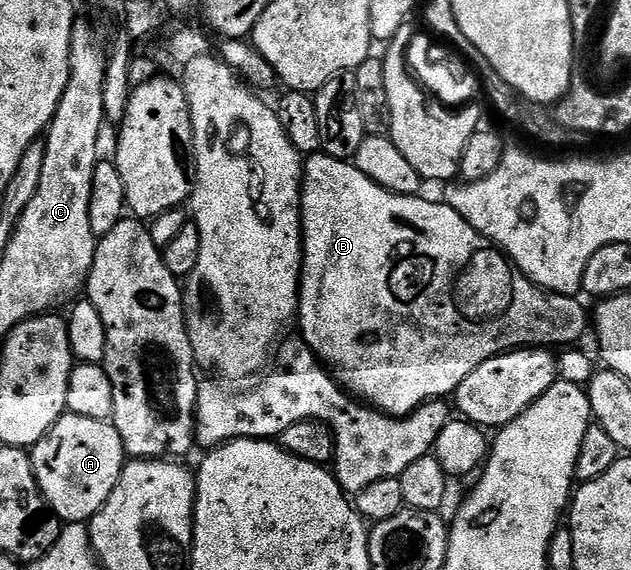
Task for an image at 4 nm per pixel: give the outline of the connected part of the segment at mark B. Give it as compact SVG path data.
M312 154L303 161L304 178L300 181L300 231L304 233L304 262L300 269L300 307L298 309L298 325L300 324L299 335L310 346L310 350L316 355L316 359L328 369L328 373L336 379L336 383L348 393L349 396L363 402L367 407L383 413L385 416L408 416L416 409L428 403L429 400L438 400L448 398L456 391L456 387L463 382L467 376L492 356L498 356L502 352L510 352L518 348L527 348L529 346L553 346L552 344L564 344L560 346L572 346L575 340L580 340L584 336L584 331L589 331L590 316L584 313L584 308L579 304L579 299L569 296L558 296L549 294L543 288L536 287L523 272L517 270L512 261L495 247L490 240L484 239L479 232L475 232L466 222L466 218L462 218L462 214L458 214L447 202L435 204L432 200L420 200L419 195L415 196L399 196L390 190L386 190L382 186L378 186L374 182L370 182L370 178L366 178L366 174L362 174L362 170L356 168L355 163L346 160L336 160L332 156L323 154Z

